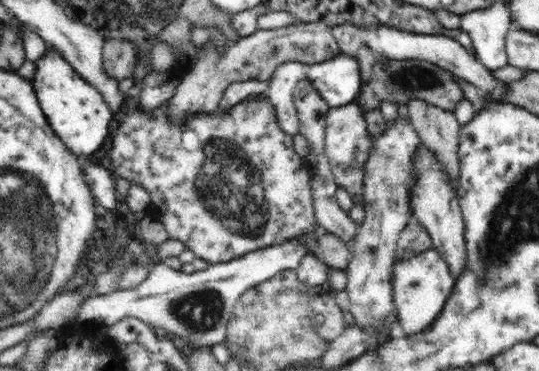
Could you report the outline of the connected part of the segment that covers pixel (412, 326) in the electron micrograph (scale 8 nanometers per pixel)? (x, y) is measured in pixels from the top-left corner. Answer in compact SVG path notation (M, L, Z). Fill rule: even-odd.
M435 249L396 259L393 265L393 303L397 316L397 331L401 335L418 334L439 319L456 279L447 262Z

